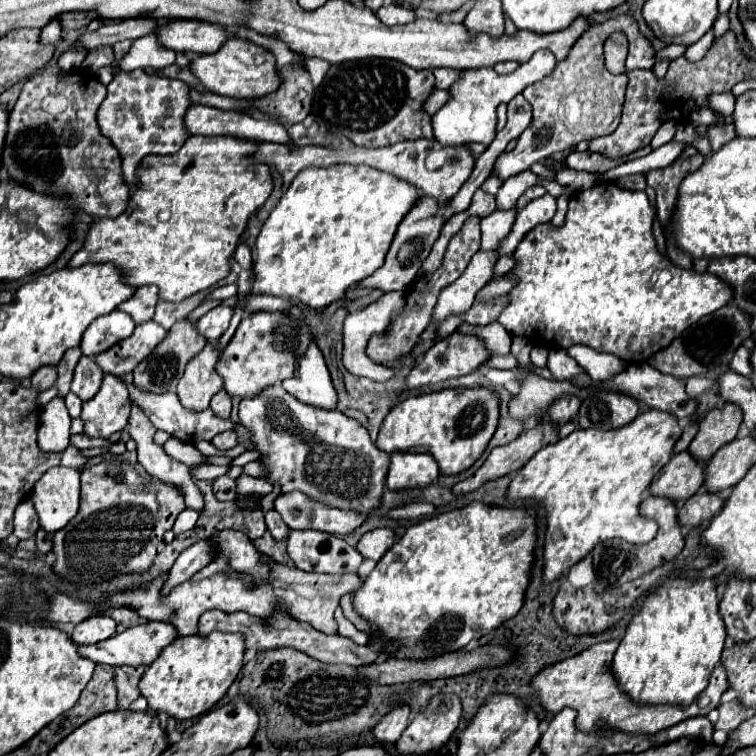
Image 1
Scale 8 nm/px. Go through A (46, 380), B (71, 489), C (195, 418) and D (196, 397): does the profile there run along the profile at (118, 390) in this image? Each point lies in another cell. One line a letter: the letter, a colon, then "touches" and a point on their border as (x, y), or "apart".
A: apart
B: apart
C: touches (129, 393)
D: apart

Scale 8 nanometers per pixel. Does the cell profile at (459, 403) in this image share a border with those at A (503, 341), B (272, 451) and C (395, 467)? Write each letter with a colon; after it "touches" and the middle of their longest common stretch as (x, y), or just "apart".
A: apart
B: touches (381, 449)
C: touches (421, 452)

